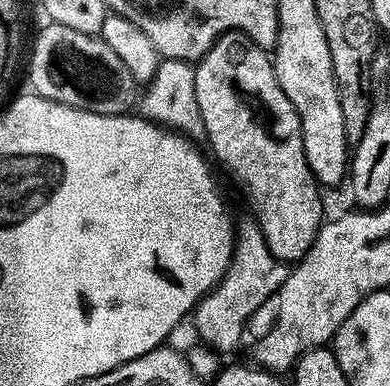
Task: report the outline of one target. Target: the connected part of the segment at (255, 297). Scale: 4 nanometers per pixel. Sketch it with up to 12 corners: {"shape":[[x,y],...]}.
{"shape":[[253,220],[237,226],[218,286],[194,307],[206,345],[230,351],[277,294],[280,262]]}

